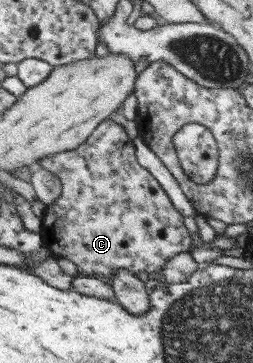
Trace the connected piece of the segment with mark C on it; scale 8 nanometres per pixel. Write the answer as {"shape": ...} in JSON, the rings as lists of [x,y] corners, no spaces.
{"shape":[[[103,121],[79,148],[42,158],[40,168],[50,170],[62,180],[62,195],[46,208],[42,218],[44,245],[51,249],[53,256],[72,262],[78,275],[113,278],[119,268],[135,275],[162,272],[173,257],[191,253],[198,244],[191,240],[183,216],[175,210],[157,178],[137,162],[133,139],[127,134],[127,128],[117,122]]]}

